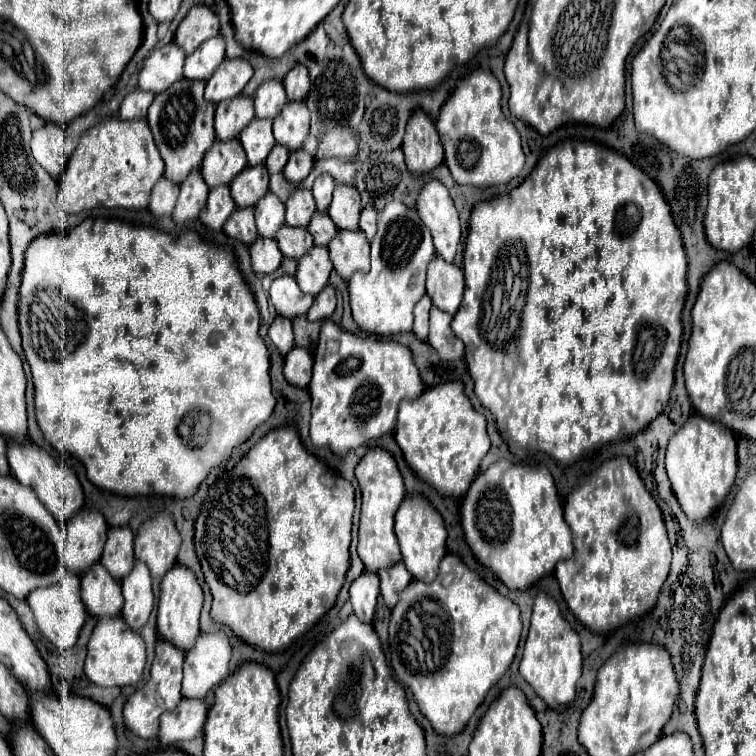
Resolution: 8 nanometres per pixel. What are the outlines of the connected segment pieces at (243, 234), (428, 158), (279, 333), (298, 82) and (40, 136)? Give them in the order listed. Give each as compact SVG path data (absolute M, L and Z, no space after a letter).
M237 208L231 214L231 220L227 220L225 224L225 234L233 240L239 240L247 246L251 246L257 238L257 228L255 228L255 216L253 216L253 208Z
M423 110L413 112L407 124L401 150L405 154L407 170L413 172L415 176L427 174L443 162L445 154L443 154L443 146L441 146L435 122Z
M277 316L273 320L273 324L269 326L269 338L271 342L277 346L277 350L285 356L291 348L295 348L295 340L293 340L293 328L291 328L291 320Z
M295 64L289 74L283 80L283 86L287 90L289 100L305 100L309 92L309 72L303 68L303 64Z
M47 122L43 128L33 132L31 140L33 158L55 178L61 180L65 166L67 166L67 152L65 152L65 134L63 128L57 124Z

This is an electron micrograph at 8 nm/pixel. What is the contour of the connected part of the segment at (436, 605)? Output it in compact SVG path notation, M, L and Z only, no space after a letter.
M451 552L441 560L441 572L435 582L425 584L415 580L403 590L403 596L393 608L389 622L389 648L393 672L397 680L411 690L421 714L441 736L455 736L465 728L489 688L511 666L519 640L521 616L517 604L501 596L493 586L489 586L471 568L467 568L459 556Z

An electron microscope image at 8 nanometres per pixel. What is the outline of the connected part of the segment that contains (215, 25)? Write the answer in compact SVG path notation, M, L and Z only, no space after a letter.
M193 6L185 20L179 24L175 44L187 54L193 54L205 40L219 34L219 18L207 6Z

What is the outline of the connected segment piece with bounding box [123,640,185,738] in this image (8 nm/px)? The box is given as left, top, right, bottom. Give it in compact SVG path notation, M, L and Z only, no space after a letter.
M165 640L157 642L155 648L155 660L151 664L151 678L149 682L137 690L133 696L129 696L125 708L123 708L123 716L125 722L129 726L129 730L141 738L153 738L157 736L159 730L159 716L163 712L171 712L179 706L179 702L183 700L181 696L181 668L183 668L183 660L185 660L185 652L179 652L179 648L175 648L173 644L167 644Z

